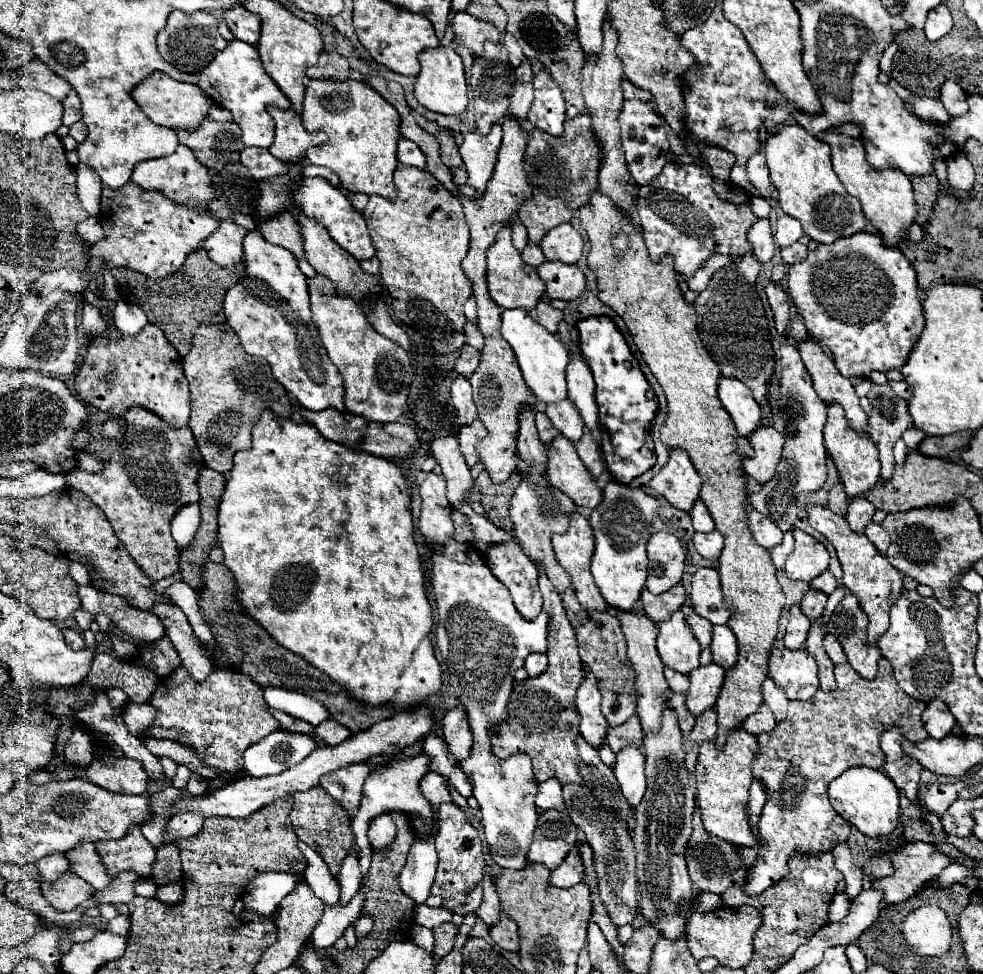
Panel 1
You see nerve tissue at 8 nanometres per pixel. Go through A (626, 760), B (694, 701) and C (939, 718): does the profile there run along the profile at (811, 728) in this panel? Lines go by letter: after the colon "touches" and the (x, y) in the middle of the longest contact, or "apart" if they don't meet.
A: apart
B: apart
C: touches (922, 722)

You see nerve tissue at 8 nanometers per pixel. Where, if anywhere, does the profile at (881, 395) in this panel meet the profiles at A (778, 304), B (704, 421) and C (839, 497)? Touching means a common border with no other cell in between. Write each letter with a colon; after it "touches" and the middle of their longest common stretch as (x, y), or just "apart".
A: apart
B: apart
C: apart

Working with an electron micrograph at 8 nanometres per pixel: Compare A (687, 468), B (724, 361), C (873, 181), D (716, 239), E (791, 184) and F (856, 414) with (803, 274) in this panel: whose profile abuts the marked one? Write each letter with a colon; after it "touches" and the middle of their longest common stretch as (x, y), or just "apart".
A: apart
B: apart
C: touches (883, 243)
D: apart
E: touches (841, 237)
F: touches (830, 357)

